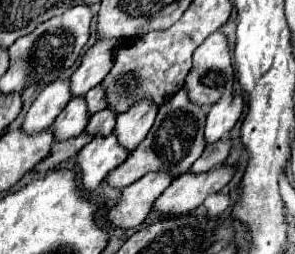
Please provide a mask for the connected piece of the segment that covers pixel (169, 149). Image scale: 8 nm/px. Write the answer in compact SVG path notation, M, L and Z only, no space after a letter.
M180 89L176 95L168 99L168 103L160 105L156 121L152 129L148 131L148 135L144 137L144 141L128 155L128 159L120 167L108 173L106 183L118 189L124 189L132 185L134 181L138 181L140 177L144 177L146 173L156 171L156 169L166 169L176 177L186 173L206 147L206 141L204 141L206 115L208 115L208 109L204 109L202 105L192 105L192 101L188 101L188 91Z

